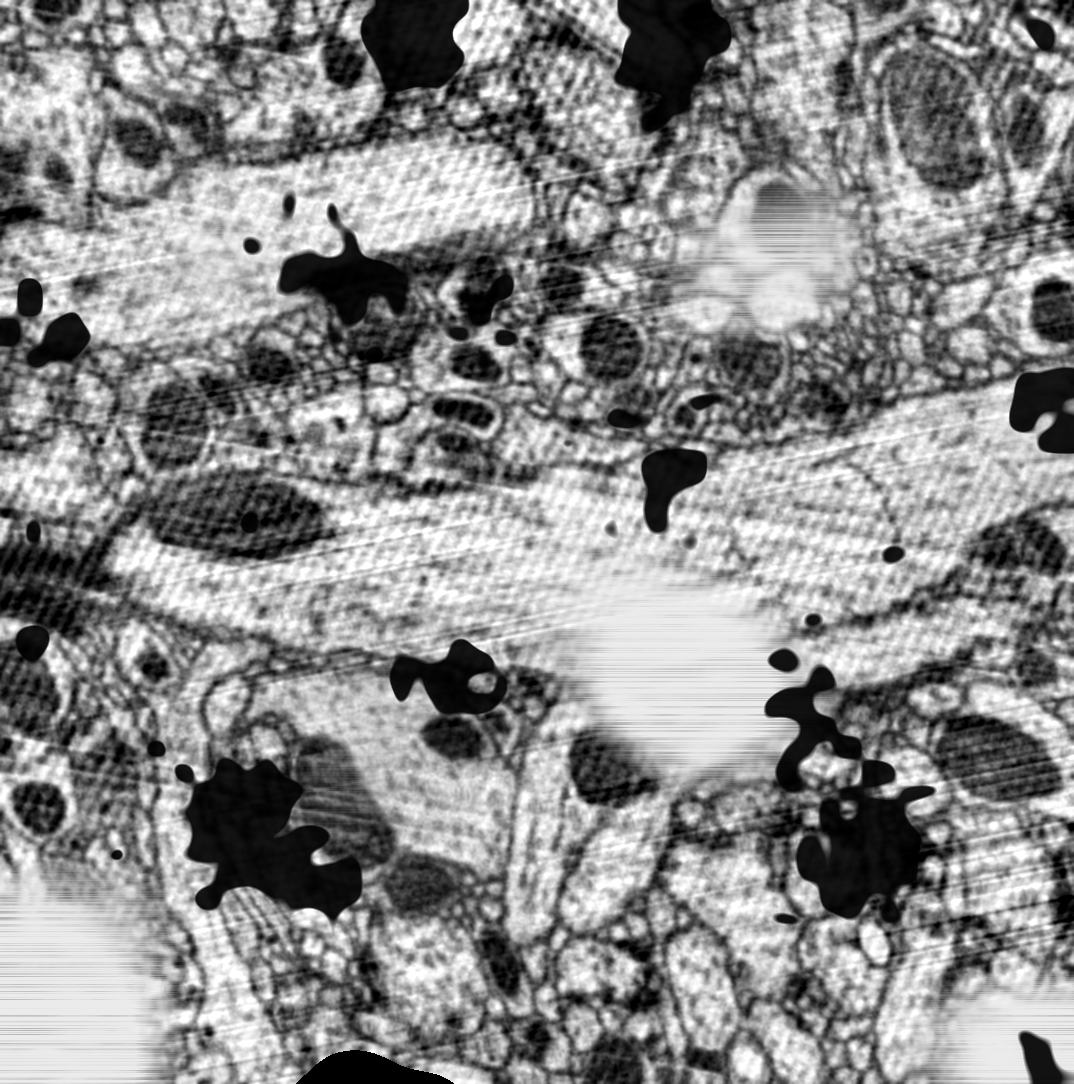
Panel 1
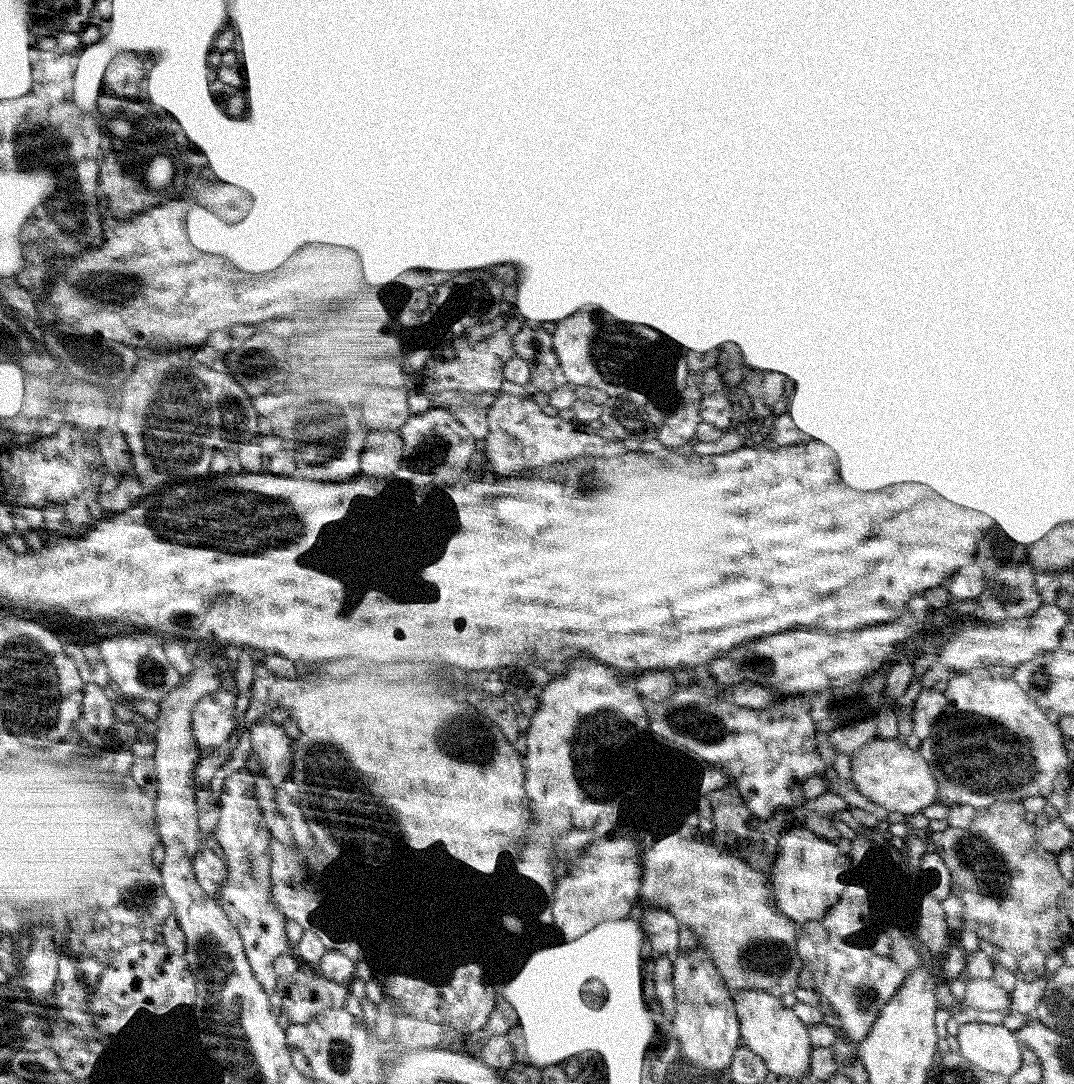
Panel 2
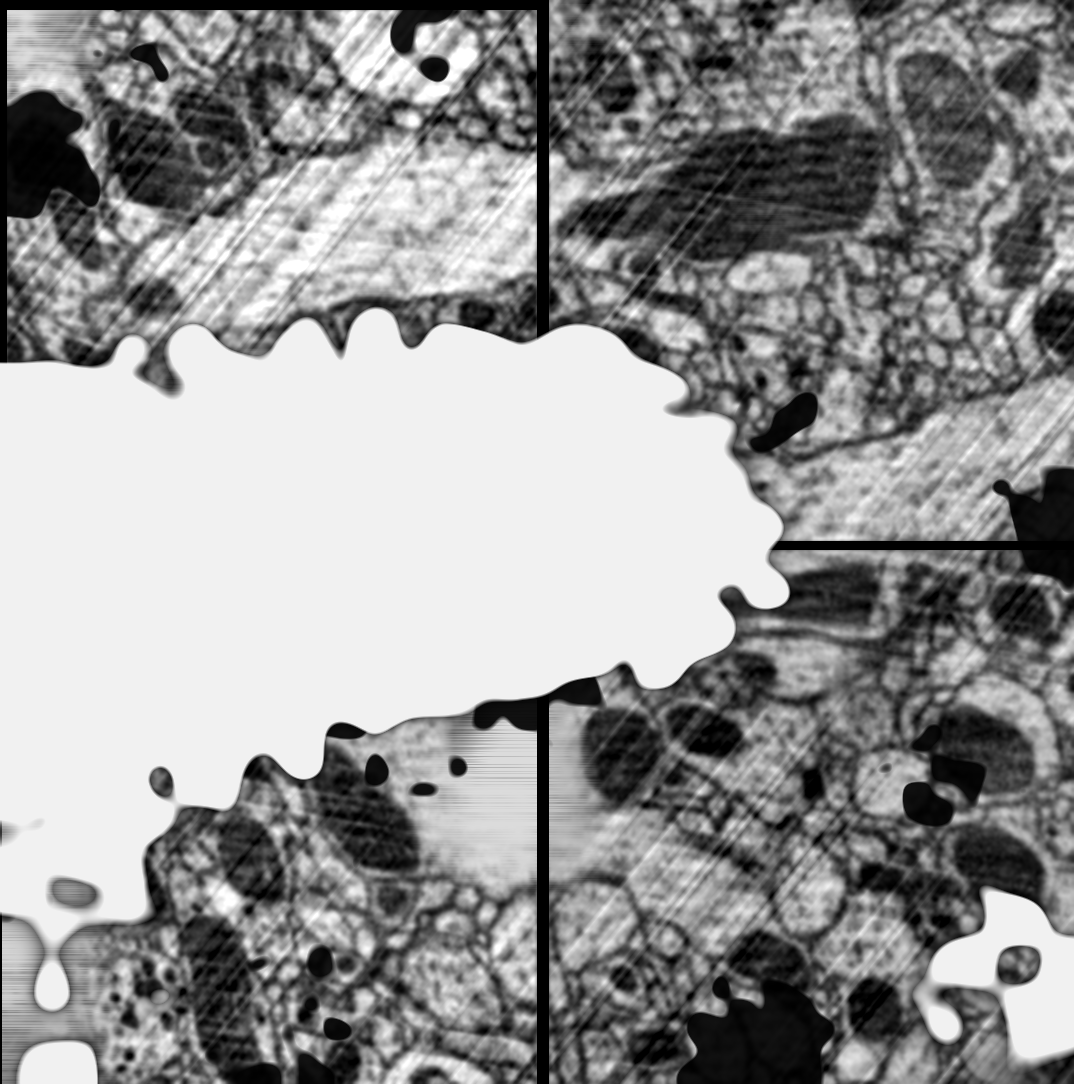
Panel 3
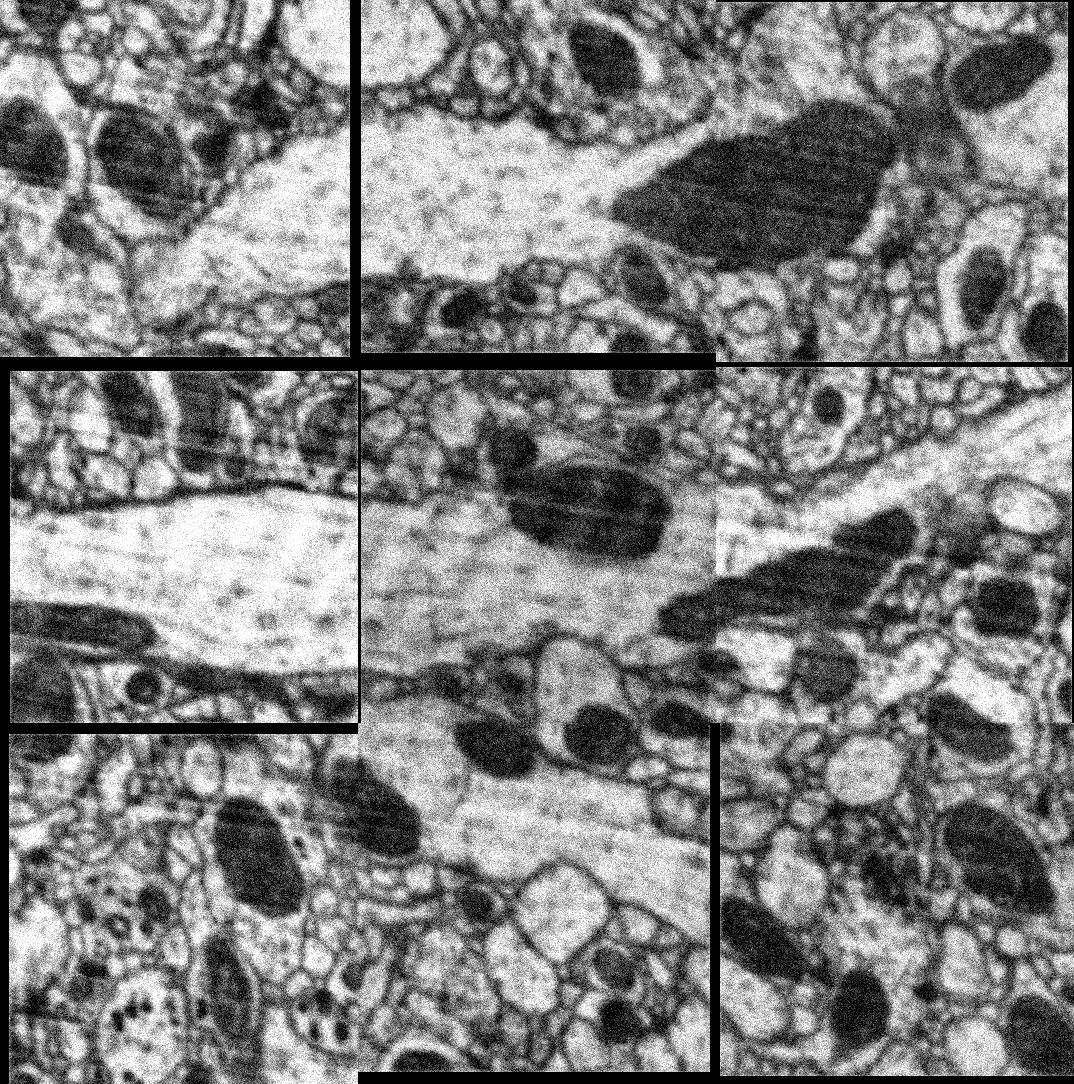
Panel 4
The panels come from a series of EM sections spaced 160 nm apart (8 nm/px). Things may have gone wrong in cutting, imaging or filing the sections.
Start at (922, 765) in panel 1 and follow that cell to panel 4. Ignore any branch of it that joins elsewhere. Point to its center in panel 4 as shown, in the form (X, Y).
(866, 769)

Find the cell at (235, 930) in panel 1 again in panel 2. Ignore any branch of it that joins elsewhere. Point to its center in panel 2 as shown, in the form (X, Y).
(211, 871)

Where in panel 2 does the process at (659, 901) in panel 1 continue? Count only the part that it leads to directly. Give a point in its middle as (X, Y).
(663, 930)

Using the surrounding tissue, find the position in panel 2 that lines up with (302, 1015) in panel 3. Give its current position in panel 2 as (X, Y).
(301, 1012)

